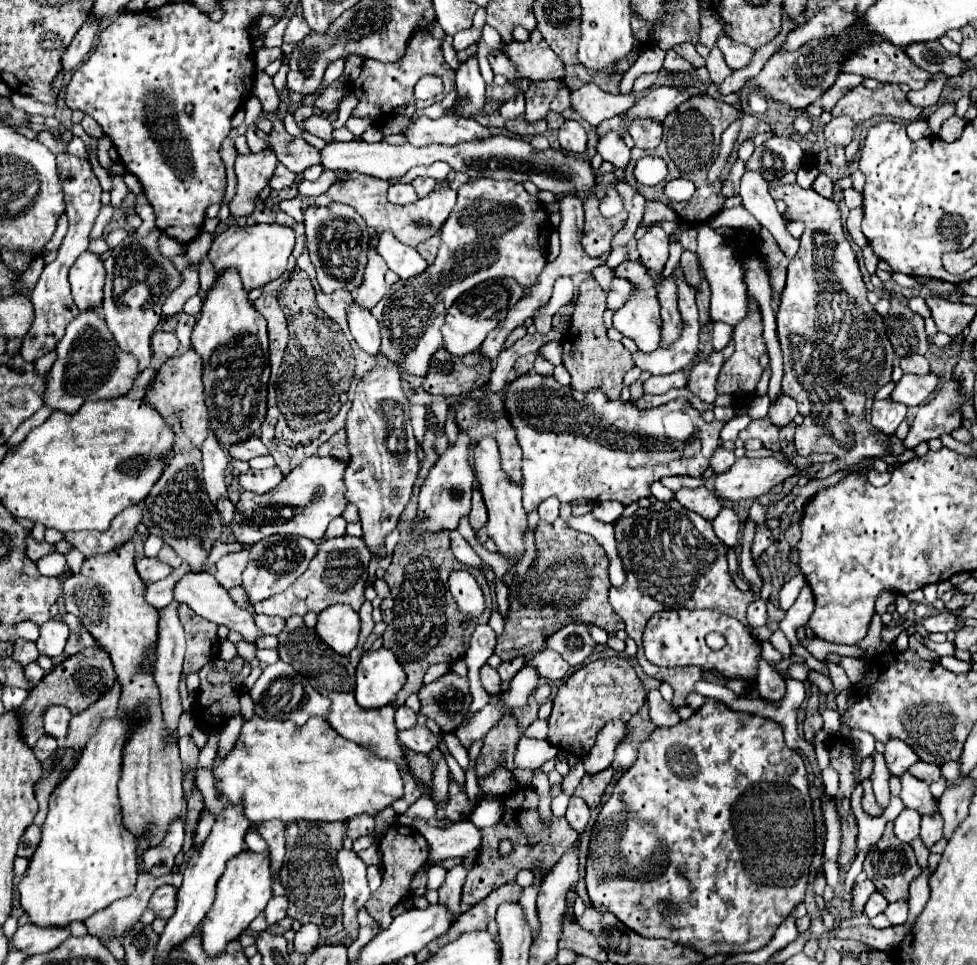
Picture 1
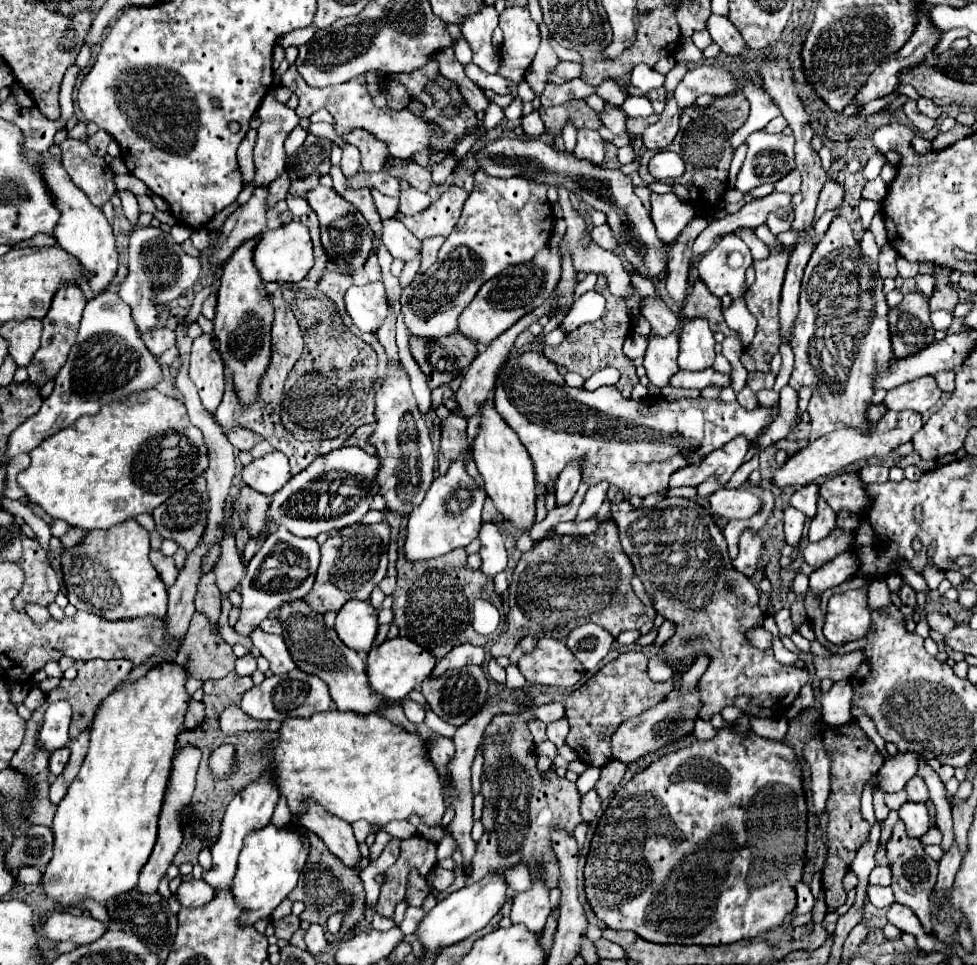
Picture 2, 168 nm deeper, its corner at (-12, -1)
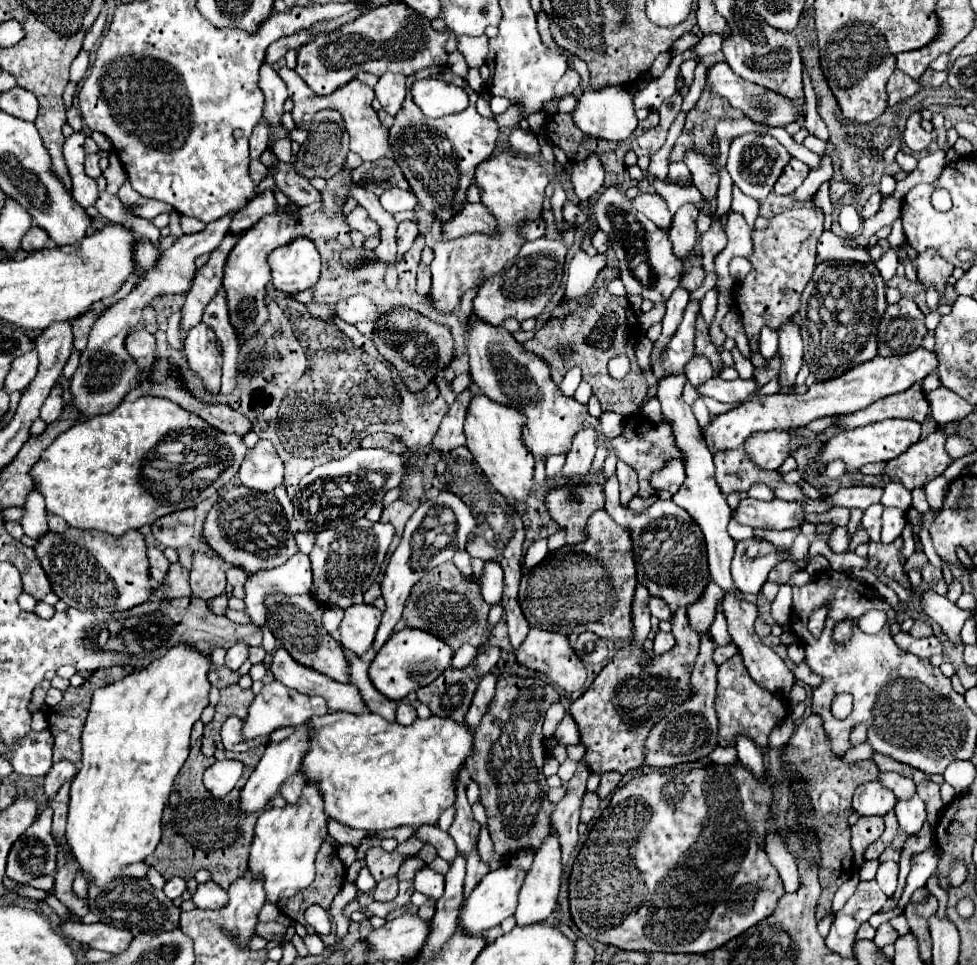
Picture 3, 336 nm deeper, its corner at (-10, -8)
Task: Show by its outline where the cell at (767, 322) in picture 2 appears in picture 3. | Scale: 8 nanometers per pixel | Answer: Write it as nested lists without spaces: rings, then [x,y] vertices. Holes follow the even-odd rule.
[[[792,208],[768,220],[764,230],[754,230],[754,254],[748,256],[752,270],[736,284],[734,304],[740,310],[746,336],[752,350],[758,350],[758,336],[762,326],[778,330],[786,318],[800,310],[800,294],[808,284],[816,264],[816,242],[824,232],[824,214],[814,208]]]

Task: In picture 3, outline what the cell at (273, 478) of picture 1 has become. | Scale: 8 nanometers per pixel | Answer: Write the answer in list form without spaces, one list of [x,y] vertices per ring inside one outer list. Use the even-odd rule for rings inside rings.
[[[260,440],[252,450],[246,452],[238,476],[244,486],[260,492],[270,492],[282,484],[284,464],[270,440]]]

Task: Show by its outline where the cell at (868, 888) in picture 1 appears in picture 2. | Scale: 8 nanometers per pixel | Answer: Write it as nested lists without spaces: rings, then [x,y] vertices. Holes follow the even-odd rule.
[[[876,865],[874,871],[870,873],[870,885],[882,885],[882,887],[888,887],[892,881],[892,873],[888,869],[888,865]]]

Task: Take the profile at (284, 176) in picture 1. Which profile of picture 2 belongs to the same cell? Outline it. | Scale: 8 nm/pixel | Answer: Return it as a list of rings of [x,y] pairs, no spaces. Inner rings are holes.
[[[286,167],[286,171],[276,179],[276,181],[272,181],[272,185],[270,185],[270,195],[268,195],[268,207],[272,207],[274,203],[278,203],[280,199],[284,199],[286,197],[286,193],[288,193],[288,189],[290,189],[290,177],[288,177],[288,173],[290,173],[290,169]]]

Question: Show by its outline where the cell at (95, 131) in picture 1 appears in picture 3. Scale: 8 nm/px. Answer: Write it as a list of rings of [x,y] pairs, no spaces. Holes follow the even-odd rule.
[[[88,154],[88,156],[86,156],[84,168],[86,168],[86,174],[88,174],[90,178],[98,178],[98,176],[102,174],[102,170],[98,168],[98,160],[100,160],[98,154]]]

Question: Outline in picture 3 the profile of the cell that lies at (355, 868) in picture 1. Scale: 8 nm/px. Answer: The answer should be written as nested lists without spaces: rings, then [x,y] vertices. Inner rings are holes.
[[[298,770],[298,774],[290,776],[290,780],[286,780],[286,784],[282,784],[284,800],[288,804],[296,804],[304,786],[306,786],[306,778],[302,778],[302,770]]]

